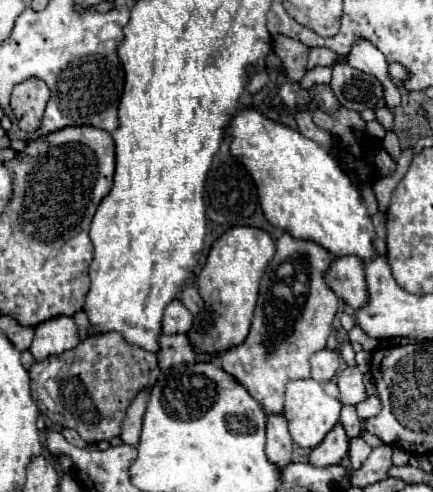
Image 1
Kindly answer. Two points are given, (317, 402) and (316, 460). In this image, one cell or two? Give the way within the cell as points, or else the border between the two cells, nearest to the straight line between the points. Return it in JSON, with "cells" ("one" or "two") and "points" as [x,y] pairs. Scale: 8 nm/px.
{"cells":"two","points":[[308,451],[320,445],[329,433],[329,430],[332,430],[333,426],[340,422]]}

